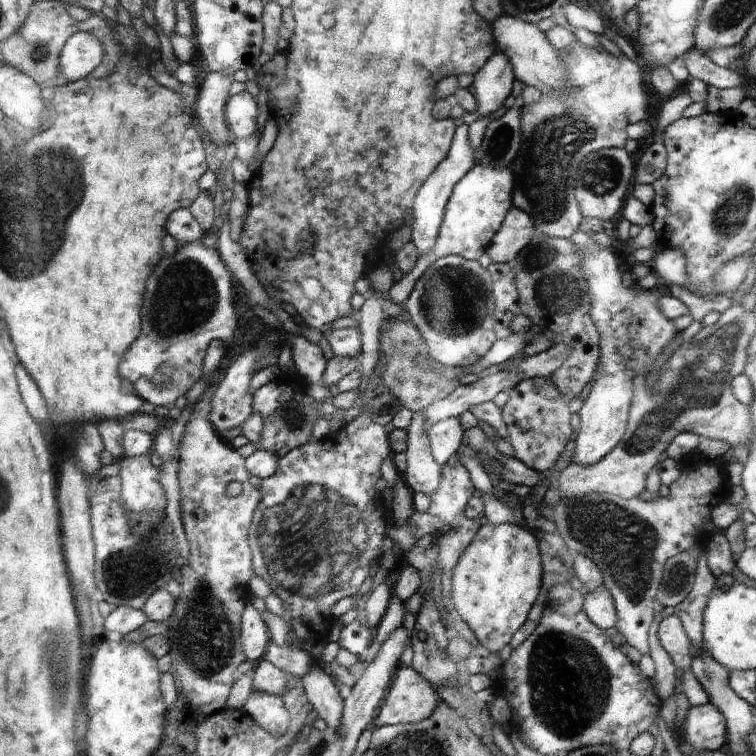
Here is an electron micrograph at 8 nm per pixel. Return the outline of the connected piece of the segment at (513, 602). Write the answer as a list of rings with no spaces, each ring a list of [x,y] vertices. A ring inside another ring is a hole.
[[[483,522],[452,570],[449,604],[473,632],[478,644],[500,652],[526,622],[542,584],[542,559],[534,536],[520,525]]]

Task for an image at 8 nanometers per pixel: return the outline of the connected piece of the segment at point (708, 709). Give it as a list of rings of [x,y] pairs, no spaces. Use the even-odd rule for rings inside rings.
[[[712,702],[691,706],[683,722],[684,738],[694,752],[716,751],[726,747],[727,720]]]

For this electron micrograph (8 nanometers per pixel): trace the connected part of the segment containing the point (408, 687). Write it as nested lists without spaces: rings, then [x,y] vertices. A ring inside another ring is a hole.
[[[400,665],[393,674],[391,685],[372,722],[372,728],[384,725],[414,724],[427,720],[439,708],[441,703],[442,698],[436,687],[430,686],[424,680],[423,675],[414,672],[412,667]]]

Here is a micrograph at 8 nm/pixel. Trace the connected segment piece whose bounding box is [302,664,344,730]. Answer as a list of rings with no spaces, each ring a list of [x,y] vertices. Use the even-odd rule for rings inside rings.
[[[319,664],[304,676],[302,686],[310,706],[318,712],[317,716],[325,720],[328,727],[338,730],[344,712],[344,700],[330,675]]]

